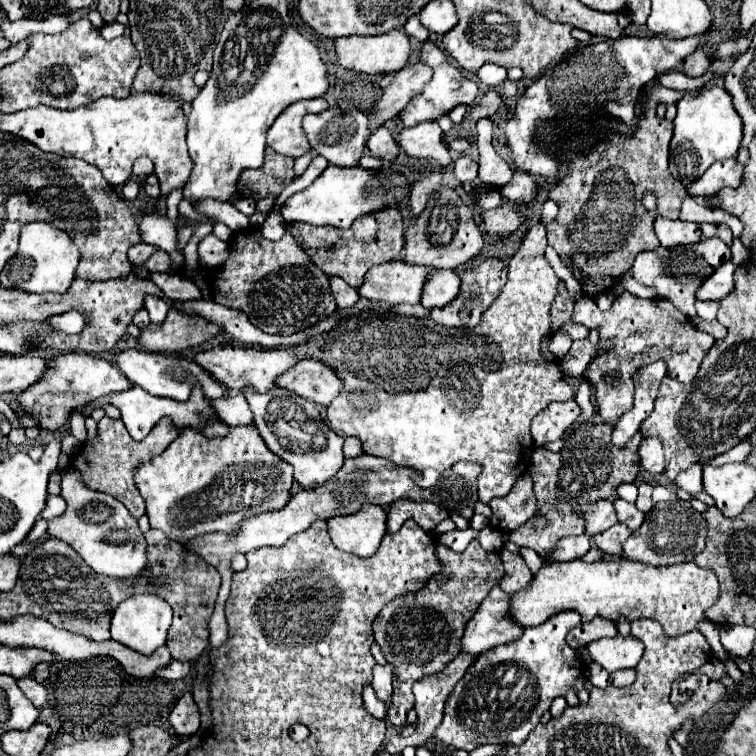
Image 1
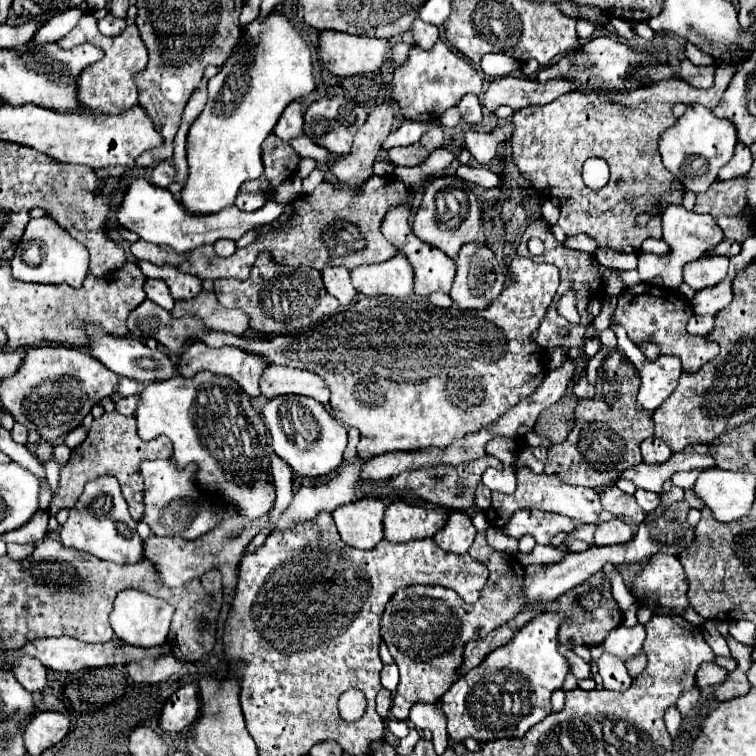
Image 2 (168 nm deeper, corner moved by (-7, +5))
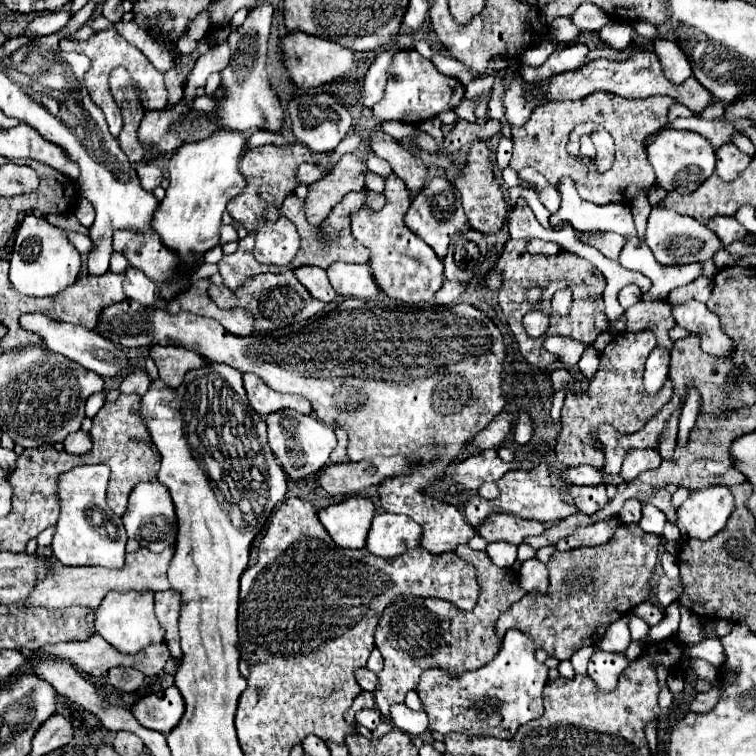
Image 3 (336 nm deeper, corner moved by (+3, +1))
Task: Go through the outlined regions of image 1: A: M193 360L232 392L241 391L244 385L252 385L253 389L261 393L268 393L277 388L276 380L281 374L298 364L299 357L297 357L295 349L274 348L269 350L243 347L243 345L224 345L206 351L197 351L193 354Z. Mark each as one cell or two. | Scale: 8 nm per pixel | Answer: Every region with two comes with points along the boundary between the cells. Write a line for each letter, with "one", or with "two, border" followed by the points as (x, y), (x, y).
A: one

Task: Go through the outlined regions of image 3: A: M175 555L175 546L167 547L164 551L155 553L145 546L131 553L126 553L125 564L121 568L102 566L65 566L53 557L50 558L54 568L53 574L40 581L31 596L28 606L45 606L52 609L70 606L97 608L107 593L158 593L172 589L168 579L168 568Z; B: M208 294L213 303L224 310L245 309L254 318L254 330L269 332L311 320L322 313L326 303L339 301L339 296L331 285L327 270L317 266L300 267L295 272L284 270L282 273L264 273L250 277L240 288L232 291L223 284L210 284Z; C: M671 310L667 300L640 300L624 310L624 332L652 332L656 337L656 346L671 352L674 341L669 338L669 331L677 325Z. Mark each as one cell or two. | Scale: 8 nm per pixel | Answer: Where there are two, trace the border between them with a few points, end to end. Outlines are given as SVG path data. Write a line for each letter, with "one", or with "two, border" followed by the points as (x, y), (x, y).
A: one
B: two, border (294, 272), (296, 278), (308, 292), (324, 304)
C: one

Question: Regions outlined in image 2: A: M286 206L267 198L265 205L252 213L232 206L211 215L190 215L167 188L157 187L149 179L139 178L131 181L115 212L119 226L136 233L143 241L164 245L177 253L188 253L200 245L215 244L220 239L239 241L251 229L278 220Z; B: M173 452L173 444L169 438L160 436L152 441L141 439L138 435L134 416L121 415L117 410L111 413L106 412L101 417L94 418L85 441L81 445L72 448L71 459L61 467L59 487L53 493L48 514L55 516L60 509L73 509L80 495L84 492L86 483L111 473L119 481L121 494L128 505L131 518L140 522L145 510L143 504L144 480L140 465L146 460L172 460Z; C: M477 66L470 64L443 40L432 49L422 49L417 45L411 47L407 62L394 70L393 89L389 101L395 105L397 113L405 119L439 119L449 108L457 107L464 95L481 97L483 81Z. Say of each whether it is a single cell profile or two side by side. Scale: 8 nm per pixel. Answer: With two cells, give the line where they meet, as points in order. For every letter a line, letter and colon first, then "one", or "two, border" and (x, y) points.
A: one
B: one
C: one

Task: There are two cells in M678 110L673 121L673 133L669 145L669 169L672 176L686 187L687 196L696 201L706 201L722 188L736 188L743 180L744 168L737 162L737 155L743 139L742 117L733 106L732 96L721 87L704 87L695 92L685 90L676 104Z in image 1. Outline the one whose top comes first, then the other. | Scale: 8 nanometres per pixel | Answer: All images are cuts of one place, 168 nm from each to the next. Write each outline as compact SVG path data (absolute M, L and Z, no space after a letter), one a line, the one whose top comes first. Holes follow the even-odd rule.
M704 87L695 92L685 90L675 105L678 112L669 145L669 169L672 176L687 187L715 162L737 157L744 124L733 106L732 96L721 87Z
M737 157L715 162L694 182L686 187L687 196L696 201L706 201L722 188L736 188L743 180L744 168L737 162Z

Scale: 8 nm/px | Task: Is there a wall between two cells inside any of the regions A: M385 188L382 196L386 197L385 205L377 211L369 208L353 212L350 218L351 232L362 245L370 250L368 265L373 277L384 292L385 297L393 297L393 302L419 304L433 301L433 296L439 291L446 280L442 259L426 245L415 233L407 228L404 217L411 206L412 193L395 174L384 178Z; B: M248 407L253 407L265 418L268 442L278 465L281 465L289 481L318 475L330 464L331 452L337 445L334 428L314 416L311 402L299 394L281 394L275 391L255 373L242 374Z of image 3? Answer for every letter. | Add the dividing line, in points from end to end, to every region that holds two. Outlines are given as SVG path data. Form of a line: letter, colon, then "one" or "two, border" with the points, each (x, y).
A: one
B: two, border (313, 414), (305, 414), (293, 408), (285, 407), (269, 412), (264, 417)

